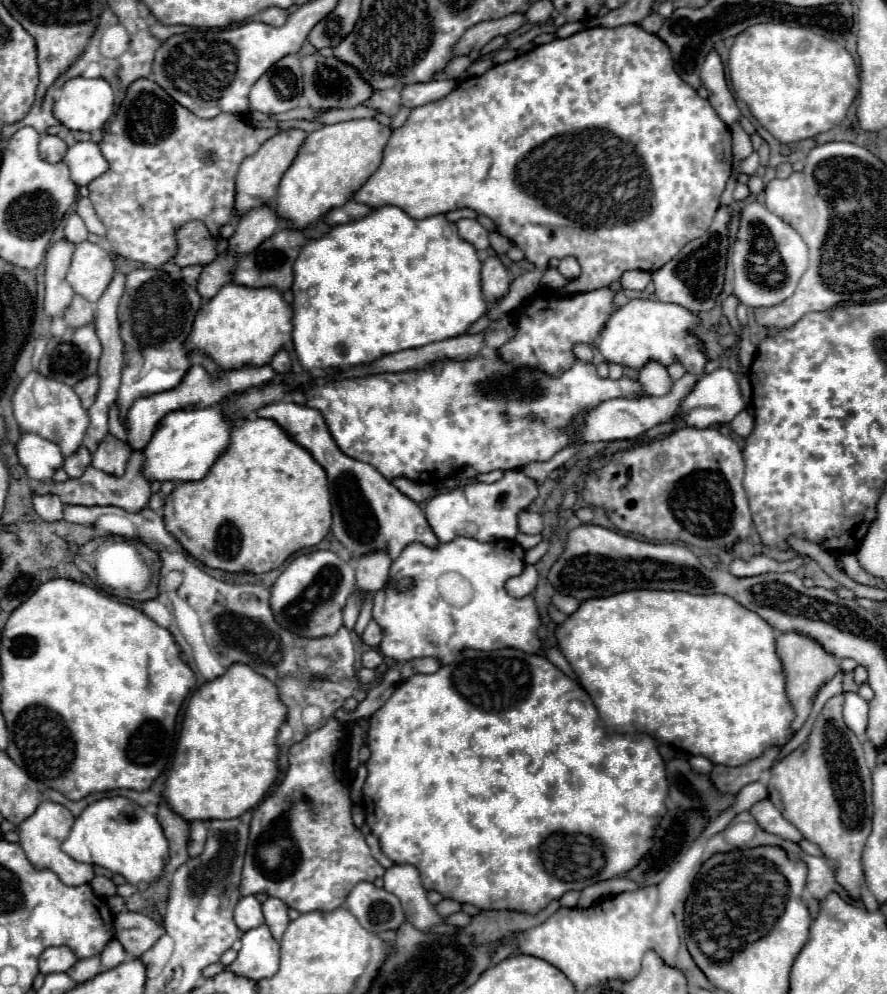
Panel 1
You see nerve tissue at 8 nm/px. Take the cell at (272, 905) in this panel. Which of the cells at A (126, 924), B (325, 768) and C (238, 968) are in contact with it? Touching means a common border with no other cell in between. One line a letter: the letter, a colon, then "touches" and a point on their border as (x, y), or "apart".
A: apart
B: touches (280, 899)
C: touches (271, 933)

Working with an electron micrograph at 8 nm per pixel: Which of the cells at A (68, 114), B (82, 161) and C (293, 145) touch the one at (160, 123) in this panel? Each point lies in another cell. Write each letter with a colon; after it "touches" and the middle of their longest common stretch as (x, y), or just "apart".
A: touches (110, 118)
B: touches (101, 173)
C: touches (235, 179)

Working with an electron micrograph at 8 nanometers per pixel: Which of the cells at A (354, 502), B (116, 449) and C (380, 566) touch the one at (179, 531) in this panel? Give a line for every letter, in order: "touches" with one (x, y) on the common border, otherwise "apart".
A: touches (310, 455)
B: apart
C: apart

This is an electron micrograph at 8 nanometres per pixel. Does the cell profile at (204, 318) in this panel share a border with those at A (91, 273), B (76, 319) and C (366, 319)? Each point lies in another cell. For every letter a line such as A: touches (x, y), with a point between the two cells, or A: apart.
A: apart
B: apart
C: touches (291, 323)

